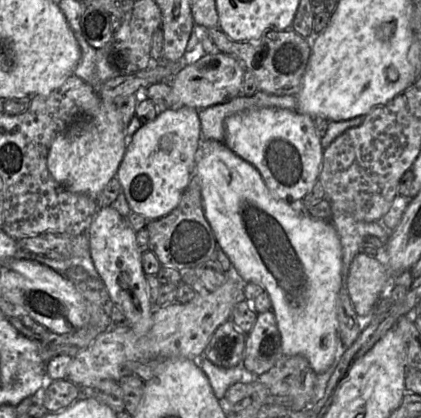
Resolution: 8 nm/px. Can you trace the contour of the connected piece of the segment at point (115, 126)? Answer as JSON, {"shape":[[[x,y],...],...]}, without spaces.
{"shape":[[[101,101],[98,113],[81,120],[52,142],[47,168],[52,178],[64,189],[97,198],[107,183],[116,176],[126,151],[126,129],[114,102]]]}

